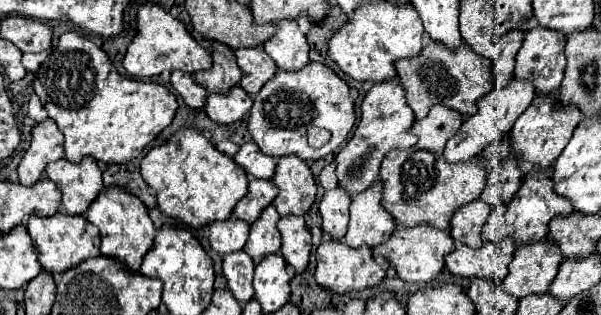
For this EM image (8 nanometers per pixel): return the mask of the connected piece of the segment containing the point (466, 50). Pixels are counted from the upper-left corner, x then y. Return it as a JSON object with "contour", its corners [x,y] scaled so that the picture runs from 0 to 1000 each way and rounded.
{"contour":[[[714,130],[697,175],[657,194],[664,257],[677,295],[677,333],[691,352],[691,371],[707,371],[720,333],[740,333],[767,365],[787,365],[794,352],[794,314],[820,283],[817,194],[794,175],[777,137],[747,156],[734,130]]]}

